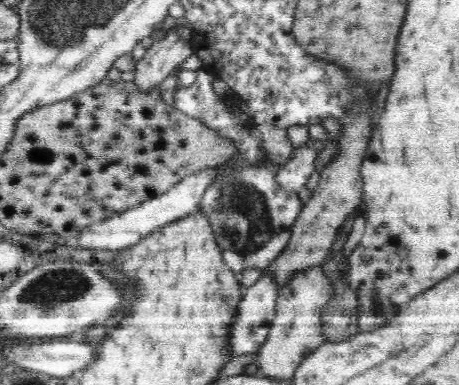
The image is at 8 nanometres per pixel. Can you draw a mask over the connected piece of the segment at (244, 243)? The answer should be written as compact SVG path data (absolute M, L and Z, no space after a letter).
M200 69L196 72L197 82L193 86L181 87L175 89L174 108L185 115L199 118L201 122L219 136L232 140L236 146L236 153L231 160L225 162L223 166L217 169L213 174L213 180L209 183L200 200L200 212L208 219L212 228L212 234L219 245L225 264L236 274L242 273L245 268L265 269L273 260L290 244L291 228L295 220L298 219L299 212L302 211L304 203L301 202L297 192L283 188L277 181L281 165L274 165L274 162L267 162L261 145L261 139L251 135L251 128L256 124L247 119L245 124L237 124L231 110L225 106L225 100L219 98L213 90L213 75L206 70Z

